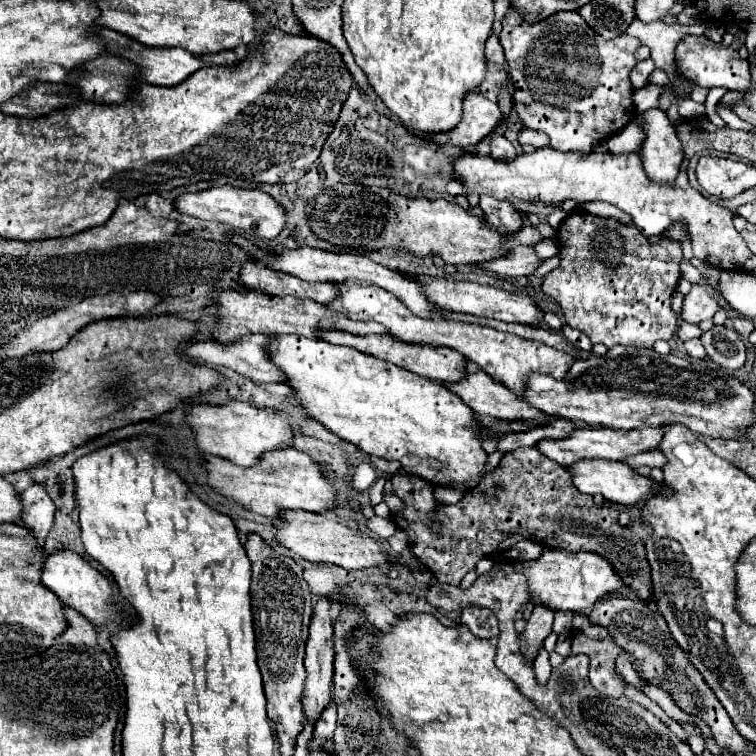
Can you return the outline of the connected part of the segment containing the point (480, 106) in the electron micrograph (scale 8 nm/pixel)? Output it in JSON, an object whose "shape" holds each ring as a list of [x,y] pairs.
{"shape":[[[469,93],[463,103],[463,119],[461,123],[447,133],[427,135],[429,141],[441,145],[453,145],[463,151],[471,151],[485,137],[493,133],[493,129],[503,121],[503,113],[497,103],[489,101],[481,93]]]}

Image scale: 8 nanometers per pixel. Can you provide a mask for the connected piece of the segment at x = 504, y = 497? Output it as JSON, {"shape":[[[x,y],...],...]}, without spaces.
{"shape":[[[535,447],[503,453],[499,467],[487,473],[475,491],[467,491],[457,505],[437,503],[433,485],[417,475],[393,475],[391,483],[405,509],[389,517],[397,529],[407,533],[407,545],[413,555],[425,563],[439,583],[459,585],[483,557],[503,555],[517,541],[529,539],[551,549],[603,555],[615,567],[623,585],[631,587],[645,603],[653,601],[645,543],[619,525],[617,509],[597,507],[593,497],[575,491],[569,471],[541,455]]]}

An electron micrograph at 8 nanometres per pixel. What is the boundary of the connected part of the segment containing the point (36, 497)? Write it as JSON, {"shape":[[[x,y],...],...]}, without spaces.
{"shape":[[[31,485],[19,497],[21,497],[21,503],[23,503],[21,521],[31,531],[35,543],[39,547],[43,547],[45,537],[53,527],[55,505],[53,505],[51,497],[47,495],[47,491],[41,485]]]}

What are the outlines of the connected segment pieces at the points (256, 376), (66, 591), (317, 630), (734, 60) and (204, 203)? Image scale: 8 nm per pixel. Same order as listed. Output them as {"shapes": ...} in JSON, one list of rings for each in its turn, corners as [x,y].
{"shapes":[[[[247,335],[243,339],[237,339],[235,343],[217,343],[217,341],[193,341],[187,347],[183,347],[183,355],[187,355],[193,361],[199,363],[211,363],[211,365],[221,365],[221,367],[229,367],[237,373],[241,373],[243,377],[251,379],[251,381],[261,381],[261,383],[283,383],[285,377],[281,375],[281,371],[269,361],[269,355],[265,351],[265,343],[267,343],[267,335]]],[[[61,549],[61,551],[53,551],[51,555],[47,555],[43,569],[41,569],[41,581],[65,605],[77,609],[83,617],[87,617],[95,625],[103,625],[109,621],[121,623],[125,619],[117,611],[117,607],[111,605],[111,601],[109,601],[109,581],[97,569],[93,569],[85,559],[81,559],[79,553],[75,553],[71,549]]],[[[319,597],[311,627],[309,627],[309,639],[307,639],[307,651],[305,651],[305,669],[307,669],[307,679],[305,679],[305,691],[303,691],[303,711],[307,721],[313,725],[319,721],[321,713],[327,709],[331,701],[331,681],[333,681],[333,625],[329,617],[329,601],[325,597]]],[[[687,35],[685,39],[681,39],[677,43],[677,49],[675,49],[675,63],[677,63],[677,69],[699,87],[707,87],[707,89],[725,87],[729,91],[741,91],[743,93],[751,85],[747,59],[741,59],[733,47],[715,43],[715,41],[707,39],[705,35],[701,35],[701,37]]],[[[231,185],[211,187],[205,191],[197,191],[197,193],[183,193],[173,201],[173,207],[183,215],[219,221],[241,233],[247,233],[247,235],[259,237],[259,239],[275,239],[287,221],[283,207],[271,195],[267,195],[263,191],[239,189],[239,187],[231,187]]]]}

